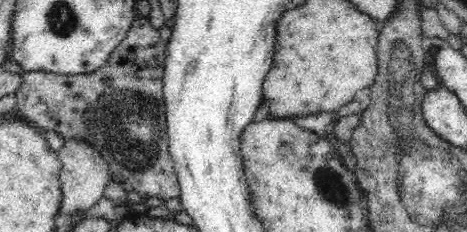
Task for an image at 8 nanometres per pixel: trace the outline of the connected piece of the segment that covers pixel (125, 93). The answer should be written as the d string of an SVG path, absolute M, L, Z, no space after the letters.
M138 17L130 37L123 40L110 55L107 63L92 71L77 75L63 73L24 72L21 85L16 91L16 108L27 123L38 130L61 133L65 139L83 140L101 154L107 162L110 174L120 175L129 181L137 194L156 197L160 200L173 199L179 195L177 176L169 151L165 133L165 101L163 101L163 67L166 43L161 40L159 30L154 28L148 17Z

